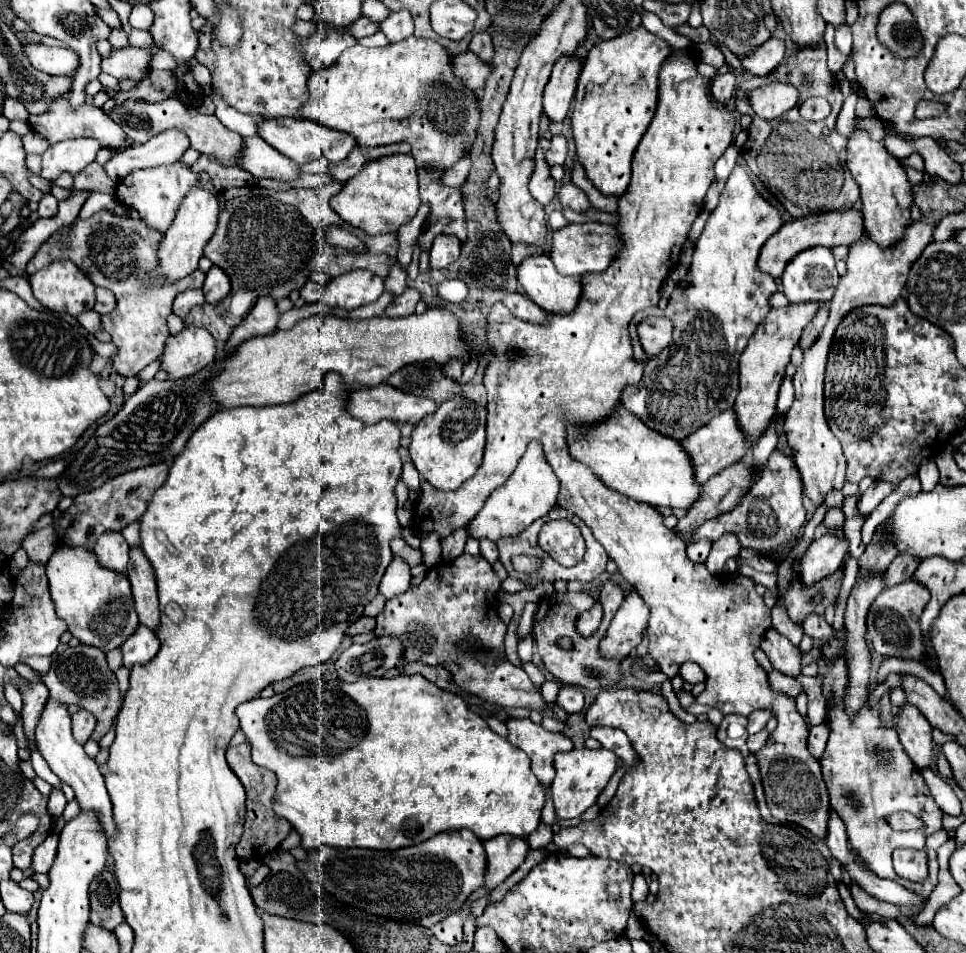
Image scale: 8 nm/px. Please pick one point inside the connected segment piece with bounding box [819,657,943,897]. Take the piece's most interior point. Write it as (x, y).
(864, 760)

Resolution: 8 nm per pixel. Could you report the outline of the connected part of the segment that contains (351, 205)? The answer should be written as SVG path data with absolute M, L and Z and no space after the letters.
M389 155L377 161L367 161L361 173L343 183L341 193L333 197L331 205L343 221L365 231L367 235L395 233L401 225L415 217L421 205L415 159L411 155Z

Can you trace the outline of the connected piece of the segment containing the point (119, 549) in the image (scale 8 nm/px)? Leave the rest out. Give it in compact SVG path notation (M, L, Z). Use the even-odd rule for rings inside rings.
M103 533L97 539L95 553L99 557L99 563L107 569L113 569L117 573L127 571L129 563L129 545L123 539L121 533Z

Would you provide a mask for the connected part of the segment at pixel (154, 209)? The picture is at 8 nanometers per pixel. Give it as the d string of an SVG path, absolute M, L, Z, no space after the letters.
M169 163L169 165L159 165L153 169L133 169L123 181L121 181L121 195L117 189L117 197L123 205L137 209L143 221L147 221L149 227L167 231L169 225L173 223L180 203L189 192L189 187L193 187L193 181L197 181L197 173L191 171L189 165L185 163Z

